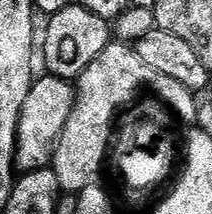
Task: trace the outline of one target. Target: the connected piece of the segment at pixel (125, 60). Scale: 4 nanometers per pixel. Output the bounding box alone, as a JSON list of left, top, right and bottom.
[52,44,153,194]

